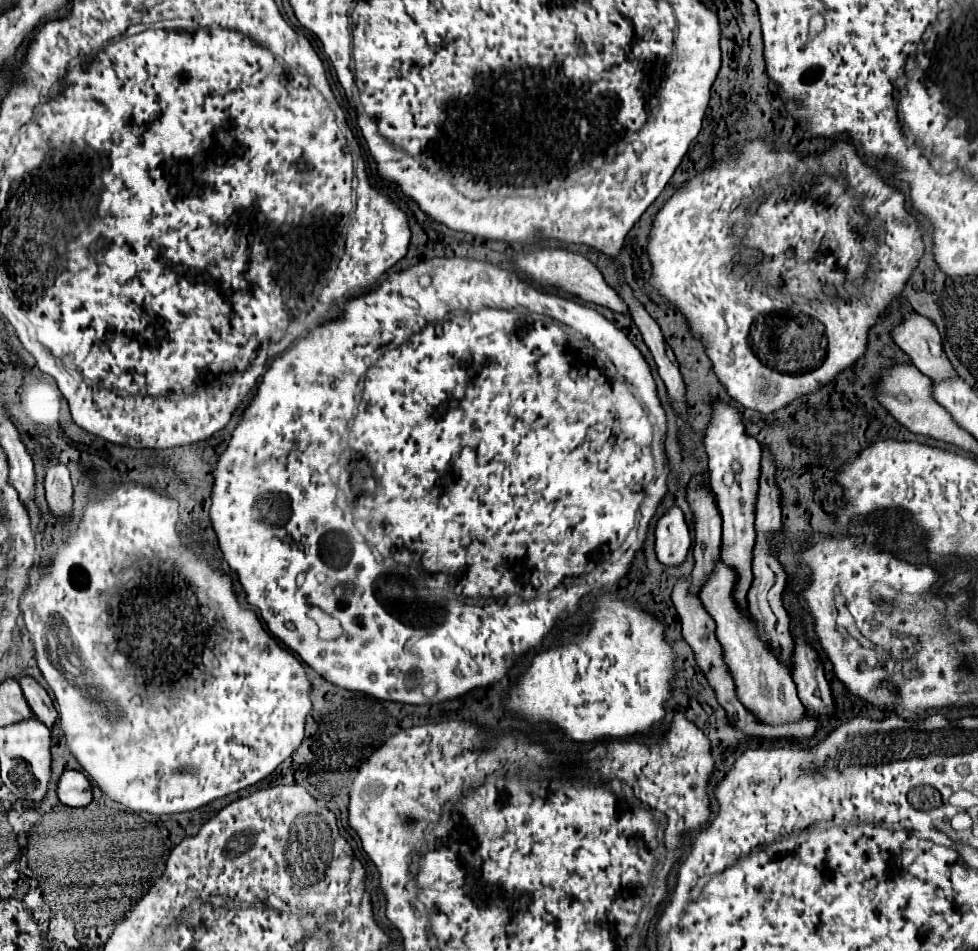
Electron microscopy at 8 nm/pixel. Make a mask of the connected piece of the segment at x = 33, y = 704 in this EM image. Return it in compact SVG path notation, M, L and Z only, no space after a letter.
M22 676L18 682L22 686L22 692L24 692L34 716L40 718L40 722L44 722L52 730L52 726L54 726L54 722L58 718L58 712L56 712L56 708L52 704L48 692L36 680L32 680L30 676Z

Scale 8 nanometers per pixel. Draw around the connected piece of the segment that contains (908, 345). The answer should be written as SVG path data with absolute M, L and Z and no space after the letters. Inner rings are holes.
M918 314L906 316L906 320L892 330L892 338L910 356L910 362L934 382L958 378L944 354L942 338L928 318L920 318Z

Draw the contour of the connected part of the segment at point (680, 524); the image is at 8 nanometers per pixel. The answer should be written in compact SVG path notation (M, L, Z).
M670 508L656 524L656 554L666 566L684 564L692 546L690 530L680 508Z

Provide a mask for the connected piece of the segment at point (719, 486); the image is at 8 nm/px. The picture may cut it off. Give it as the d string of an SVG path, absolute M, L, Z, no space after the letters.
M714 402L712 404L712 422L706 430L706 454L708 454L708 466L710 466L710 478L712 478L712 490L716 492L718 508L724 520L724 532L722 532L722 560L724 564L736 574L736 590L732 592L736 604L740 610L748 610L746 594L752 584L752 550L756 542L756 530L754 530L754 508L756 508L756 492L758 492L758 478L760 478L760 456L762 448L760 444L746 434L740 414L736 408Z

